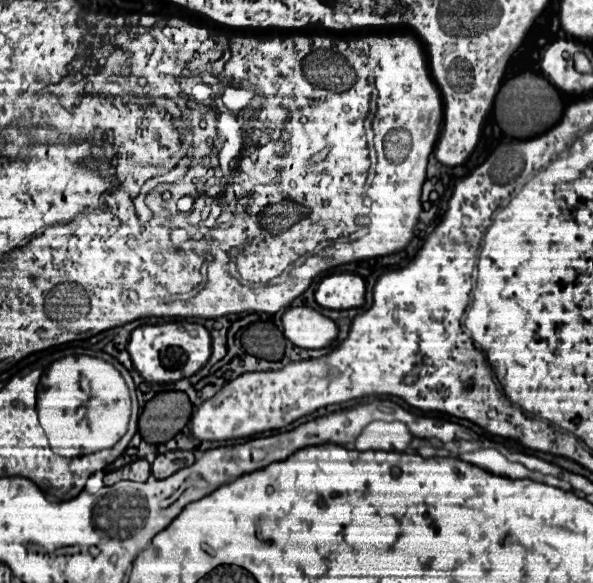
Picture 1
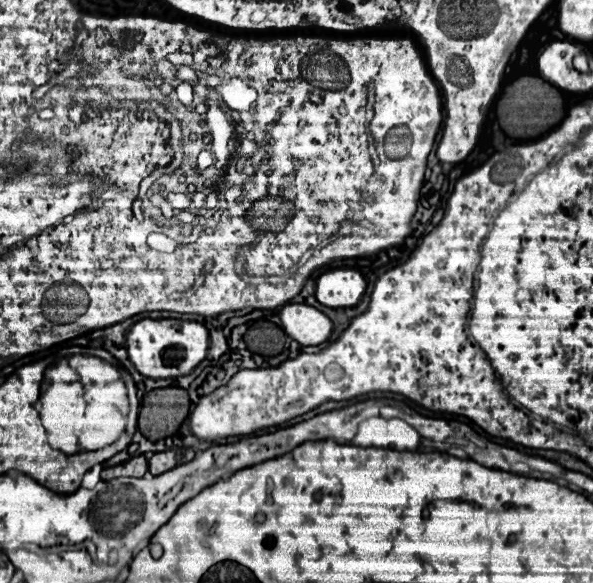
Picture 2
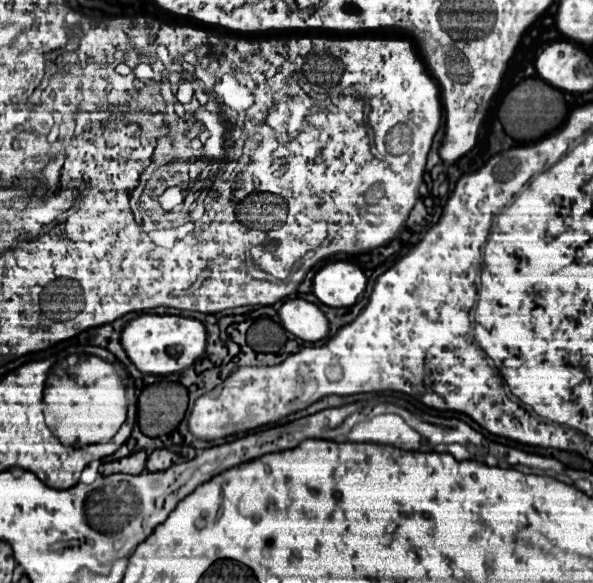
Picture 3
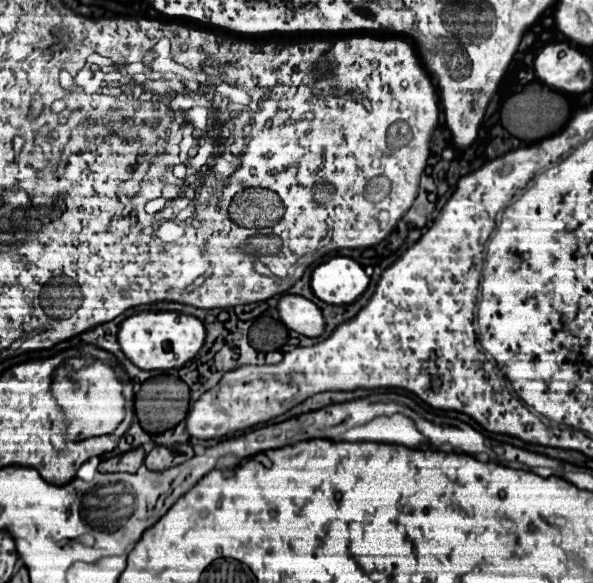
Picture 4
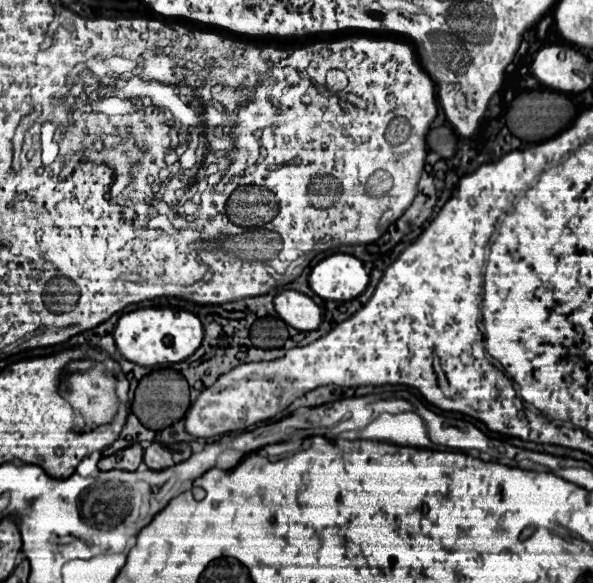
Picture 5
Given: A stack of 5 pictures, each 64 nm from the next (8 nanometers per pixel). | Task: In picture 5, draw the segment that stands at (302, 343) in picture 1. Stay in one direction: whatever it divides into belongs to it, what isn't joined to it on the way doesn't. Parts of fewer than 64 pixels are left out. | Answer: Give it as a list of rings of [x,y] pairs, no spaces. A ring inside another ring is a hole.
[[[296,290],[280,292],[274,298],[274,308],[286,324],[298,330],[314,330],[322,320],[320,306],[310,296]]]

